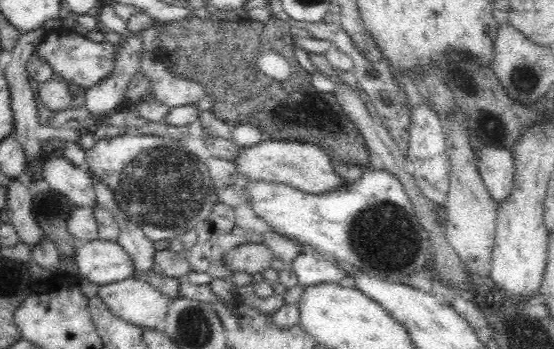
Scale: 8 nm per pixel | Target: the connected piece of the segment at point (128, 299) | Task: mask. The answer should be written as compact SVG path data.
M134 277L99 285L99 298L116 317L152 330L165 322L171 302L150 283Z

